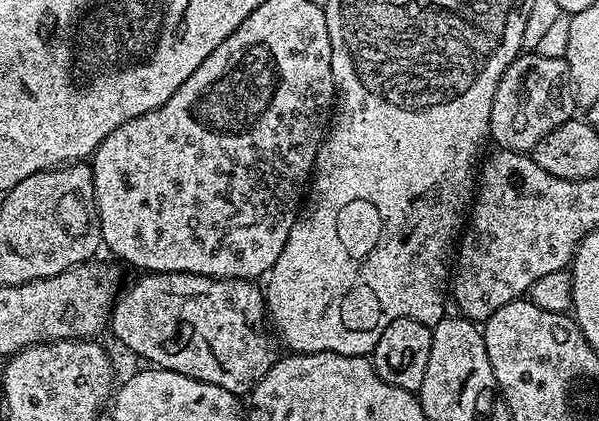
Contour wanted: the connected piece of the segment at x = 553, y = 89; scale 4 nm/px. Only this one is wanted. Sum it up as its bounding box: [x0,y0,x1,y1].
[488,50,576,154]

